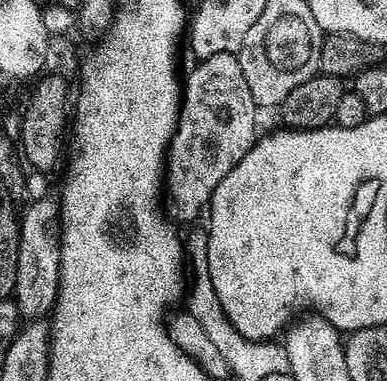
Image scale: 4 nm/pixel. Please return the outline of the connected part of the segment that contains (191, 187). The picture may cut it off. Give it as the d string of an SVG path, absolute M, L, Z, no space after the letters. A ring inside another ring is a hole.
M234 53L211 55L196 65L188 77L186 74L181 89L179 123L167 147L165 162L166 192L167 189L171 192L176 211L187 221L210 206L217 183L241 163L257 140L257 106L253 95L249 95L249 83L245 83L238 56Z

